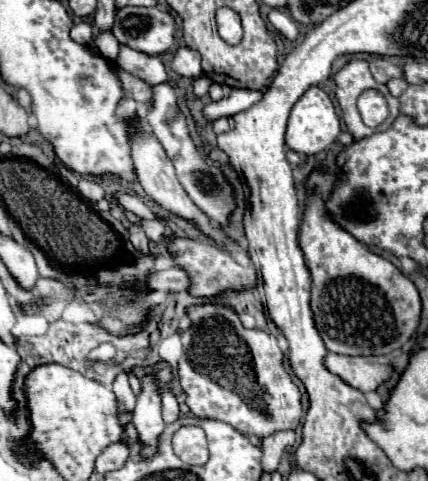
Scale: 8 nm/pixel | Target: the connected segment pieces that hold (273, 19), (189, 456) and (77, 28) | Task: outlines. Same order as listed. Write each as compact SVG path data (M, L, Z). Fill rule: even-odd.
M272 9L268 13L268 21L288 39L298 39L300 37L300 29L296 27L296 23L292 21L288 11L280 11L280 9Z
M180 427L172 439L174 453L188 465L204 465L208 461L206 435L200 427Z
M80 21L78 25L74 25L72 31L70 31L70 37L72 37L76 43L88 43L88 41L92 39L92 27L90 27L90 23Z

